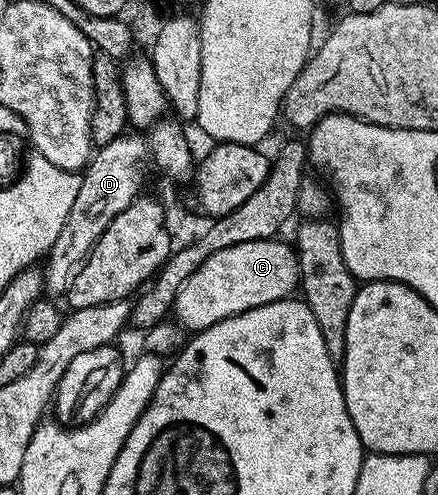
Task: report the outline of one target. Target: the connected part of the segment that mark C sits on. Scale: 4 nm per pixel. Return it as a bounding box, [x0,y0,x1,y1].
[171,240,301,331]

